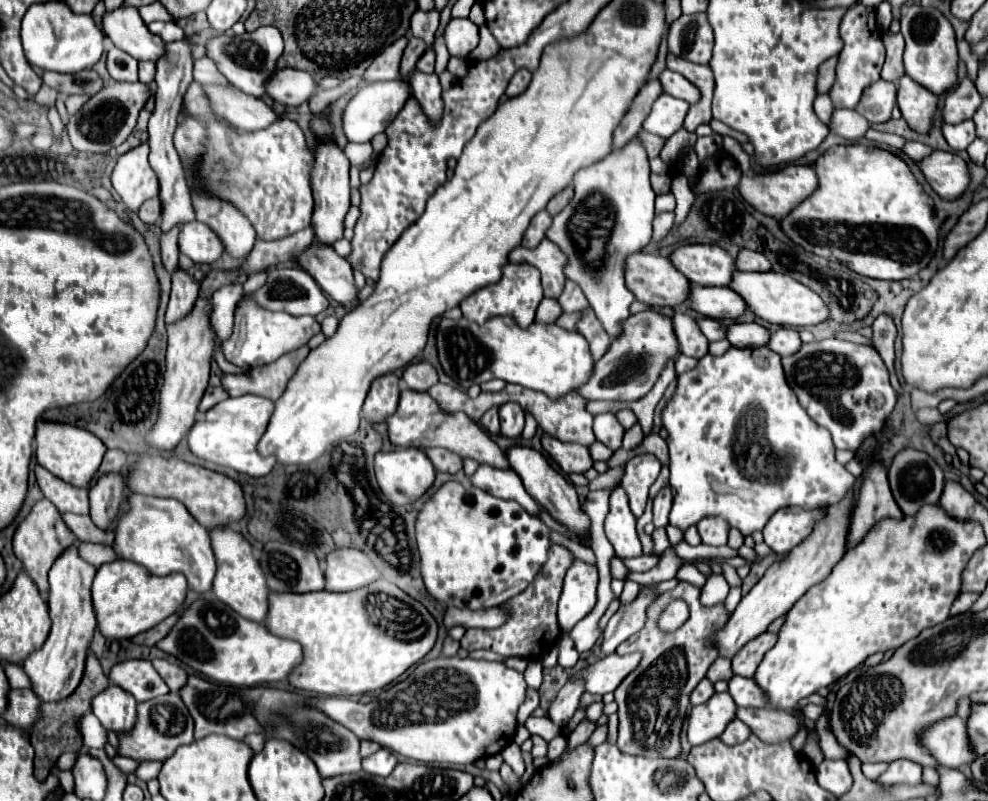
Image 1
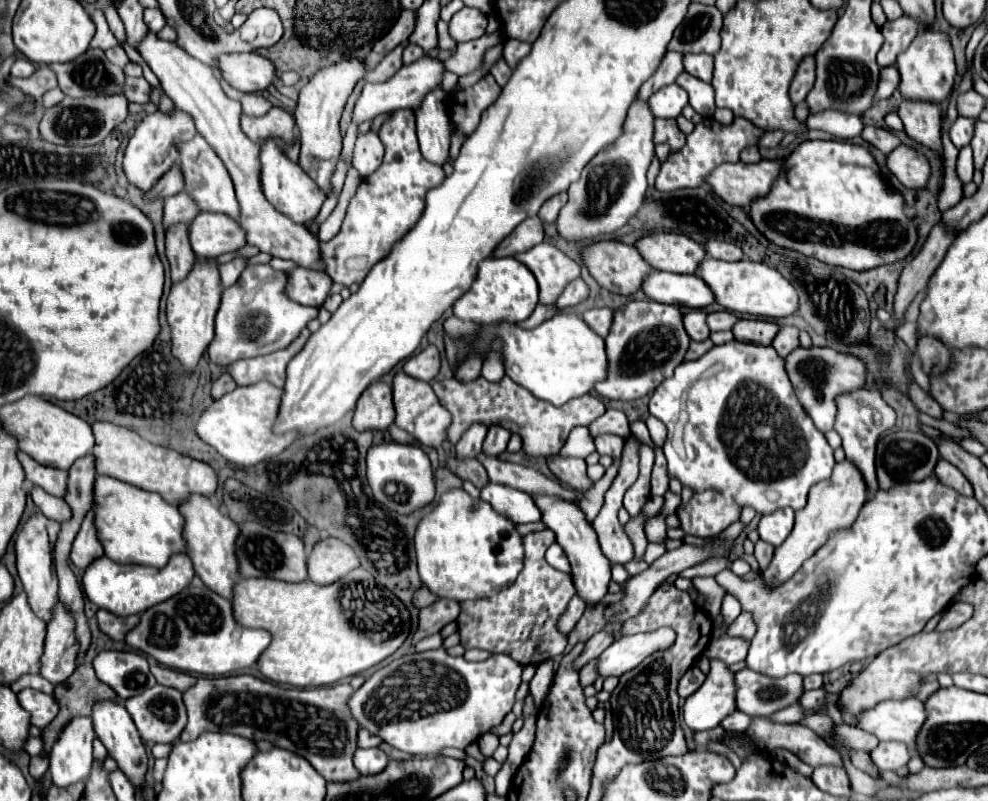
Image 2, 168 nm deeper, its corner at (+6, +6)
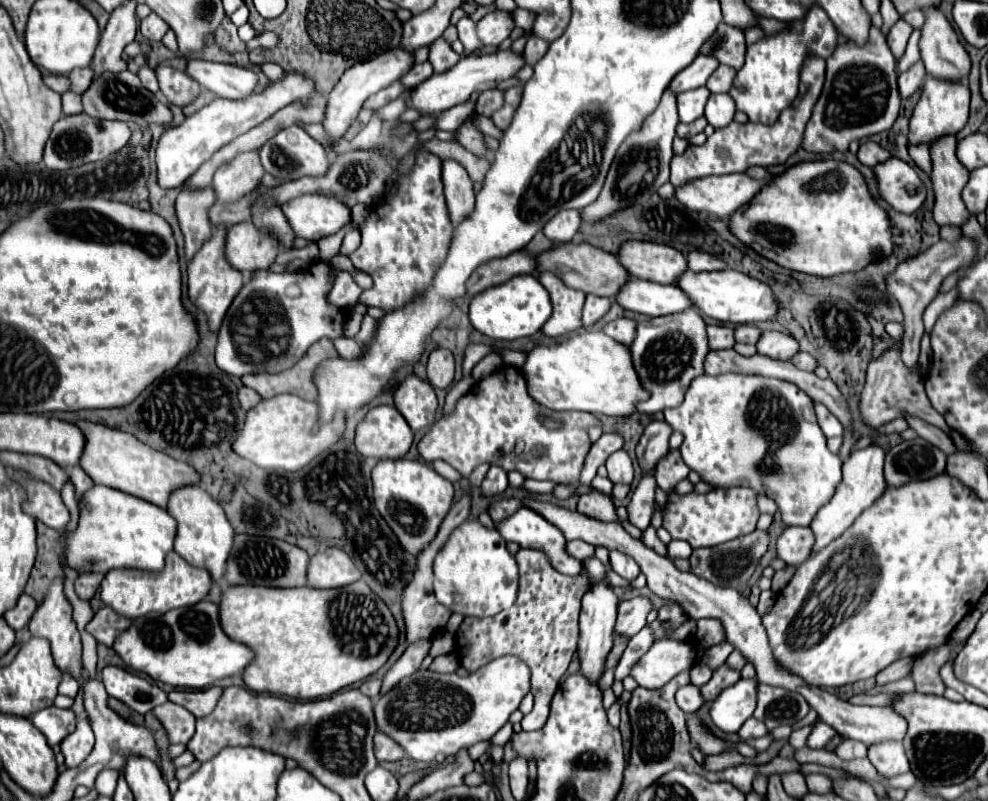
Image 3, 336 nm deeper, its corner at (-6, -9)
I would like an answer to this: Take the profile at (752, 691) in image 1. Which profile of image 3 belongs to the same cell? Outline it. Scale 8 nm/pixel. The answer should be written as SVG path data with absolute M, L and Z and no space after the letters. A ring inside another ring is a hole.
M759 683L757 687L757 709L753 713L755 719L763 721L765 727L771 731L781 725L795 725L799 719L809 713L807 699L795 691L773 687Z

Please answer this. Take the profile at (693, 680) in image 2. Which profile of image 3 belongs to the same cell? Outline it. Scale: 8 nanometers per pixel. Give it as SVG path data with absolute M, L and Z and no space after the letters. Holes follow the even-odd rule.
M685 685L685 687L681 687L681 689L677 691L675 699L677 699L677 705L679 705L685 713L689 713L689 715L691 715L693 711L699 711L701 705L705 703L705 699L703 699L703 695L701 695L701 689L699 689L697 685Z

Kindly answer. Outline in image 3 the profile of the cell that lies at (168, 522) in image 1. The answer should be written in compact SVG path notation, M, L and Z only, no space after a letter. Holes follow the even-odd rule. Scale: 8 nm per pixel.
M95 485L87 491L81 503L79 527L67 537L67 563L69 567L83 571L107 573L111 569L141 569L141 571L163 571L167 555L173 551L177 535L177 521L139 497L121 493L111 487Z

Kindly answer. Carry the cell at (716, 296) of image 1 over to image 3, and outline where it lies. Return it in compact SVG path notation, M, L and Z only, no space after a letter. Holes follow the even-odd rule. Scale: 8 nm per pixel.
M631 279L625 291L619 293L615 299L623 309L643 313L649 317L681 313L693 307L691 299L679 287L659 285L659 283L643 281L643 279Z

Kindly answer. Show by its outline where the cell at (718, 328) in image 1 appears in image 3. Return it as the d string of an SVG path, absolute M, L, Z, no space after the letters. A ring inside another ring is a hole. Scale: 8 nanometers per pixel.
M739 325L735 327L735 341L737 343L757 343L761 331L755 325Z

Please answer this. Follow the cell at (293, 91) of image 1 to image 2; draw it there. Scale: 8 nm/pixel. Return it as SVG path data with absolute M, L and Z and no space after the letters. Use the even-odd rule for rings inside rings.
M235 54L219 56L215 68L221 72L221 78L241 92L261 92L275 82L275 66L259 54Z

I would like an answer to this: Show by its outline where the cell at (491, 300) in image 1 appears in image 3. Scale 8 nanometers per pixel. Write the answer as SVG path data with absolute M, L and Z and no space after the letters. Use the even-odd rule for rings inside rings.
M517 275L501 285L489 287L477 293L471 299L471 307L469 307L471 325L479 333L501 341L513 341L541 331L541 327L551 317L551 313L553 313L553 307L549 301L549 293L533 275Z

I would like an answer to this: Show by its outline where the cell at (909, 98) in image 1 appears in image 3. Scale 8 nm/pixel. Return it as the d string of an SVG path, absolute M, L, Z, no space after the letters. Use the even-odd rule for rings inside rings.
M943 135L937 137L929 143L929 151L931 151L931 179L933 179L933 189L935 189L935 209L933 209L933 217L939 225L963 225L963 221L969 217L967 207L961 201L961 189L965 187L967 179L969 179L969 171L961 165L961 161L957 159L957 139L955 135Z

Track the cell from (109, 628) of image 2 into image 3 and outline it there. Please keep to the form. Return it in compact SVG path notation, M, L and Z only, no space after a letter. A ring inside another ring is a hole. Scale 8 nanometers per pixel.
M103 607L95 613L95 617L87 623L87 633L91 633L97 643L103 643L107 647L113 647L115 639L127 631L131 627L131 621L123 619L121 615L115 615L115 611L111 611L111 607Z

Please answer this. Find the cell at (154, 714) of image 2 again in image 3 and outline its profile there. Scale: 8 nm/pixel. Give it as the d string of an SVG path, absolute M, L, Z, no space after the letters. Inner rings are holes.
M171 701L153 709L155 717L161 721L163 729L167 731L169 743L189 743L195 735L195 717L185 709Z

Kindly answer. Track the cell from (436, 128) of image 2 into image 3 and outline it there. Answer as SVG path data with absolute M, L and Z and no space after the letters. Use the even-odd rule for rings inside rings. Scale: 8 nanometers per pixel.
M443 159L443 185L445 185L447 209L449 209L451 221L455 225L475 205L473 183L471 183L465 167L459 161Z

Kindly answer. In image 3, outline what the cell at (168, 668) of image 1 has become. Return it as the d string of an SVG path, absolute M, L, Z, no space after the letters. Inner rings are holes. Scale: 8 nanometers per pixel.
M209 687L209 689L203 689L203 691L171 691L169 701L183 705L195 717L203 717L209 711L213 711L215 703L219 701L221 691L223 689L219 689L219 687Z

